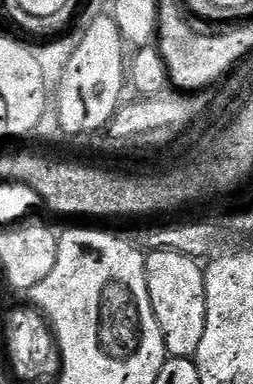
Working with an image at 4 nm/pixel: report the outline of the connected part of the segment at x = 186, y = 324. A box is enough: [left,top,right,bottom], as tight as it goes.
[145,250,208,358]

